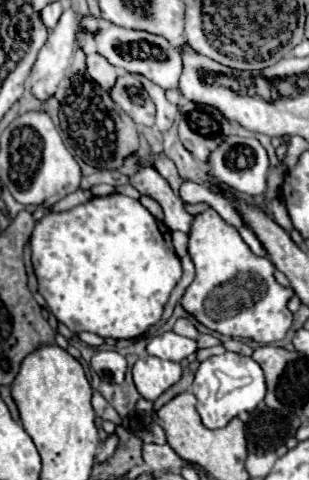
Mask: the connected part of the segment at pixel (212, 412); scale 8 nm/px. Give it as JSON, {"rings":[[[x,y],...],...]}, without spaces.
{"rings":[[[224,352],[200,362],[192,384],[192,394],[198,398],[196,410],[202,418],[202,424],[206,428],[224,428],[240,412],[252,412],[264,400],[266,380],[262,368],[252,358]]]}

